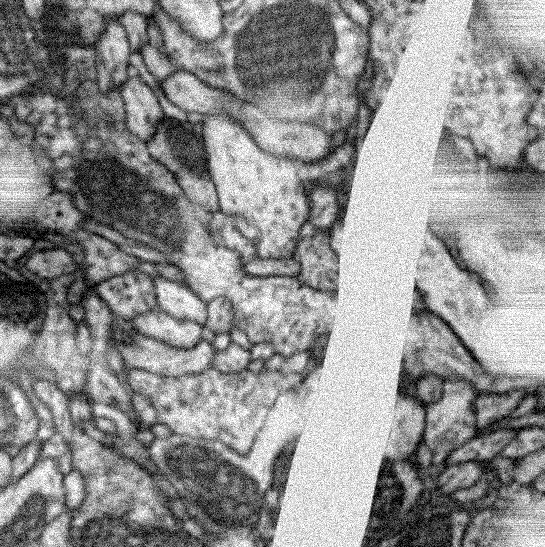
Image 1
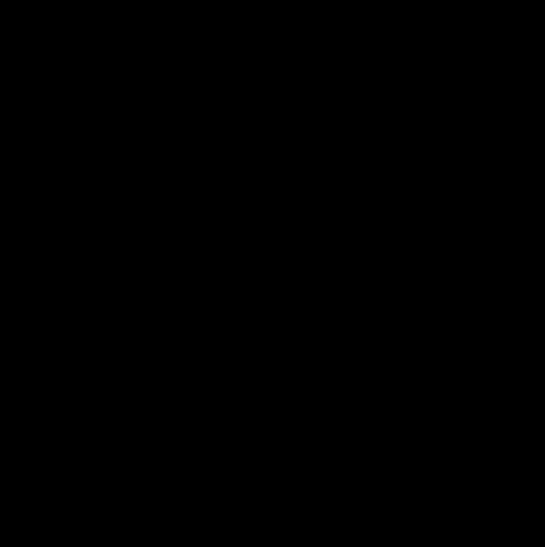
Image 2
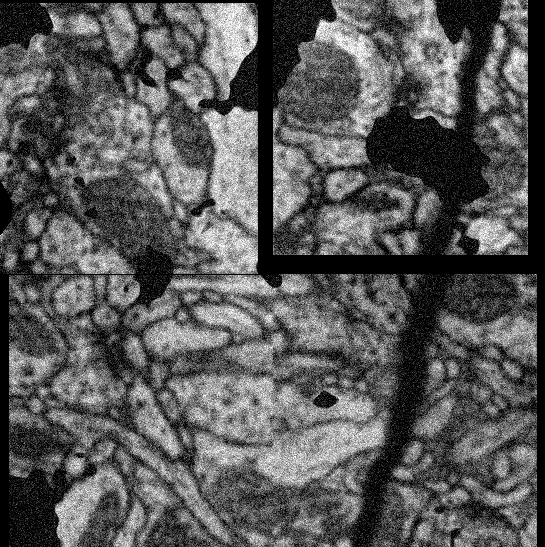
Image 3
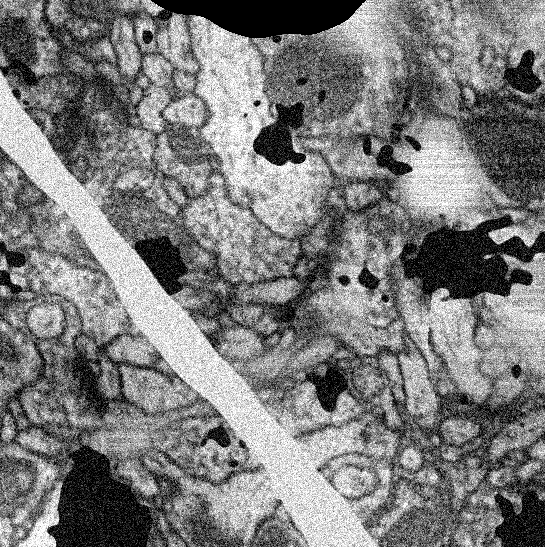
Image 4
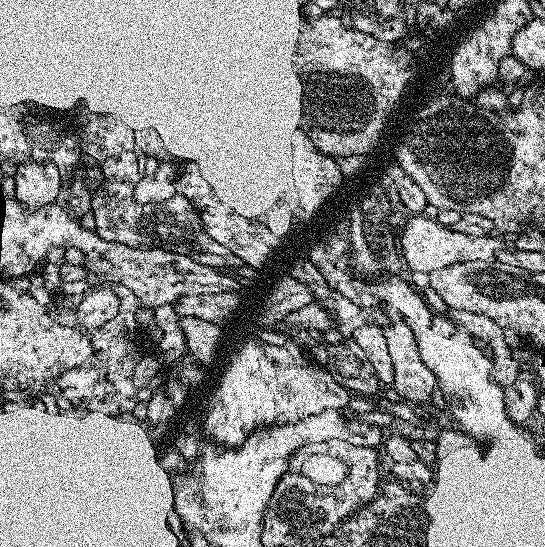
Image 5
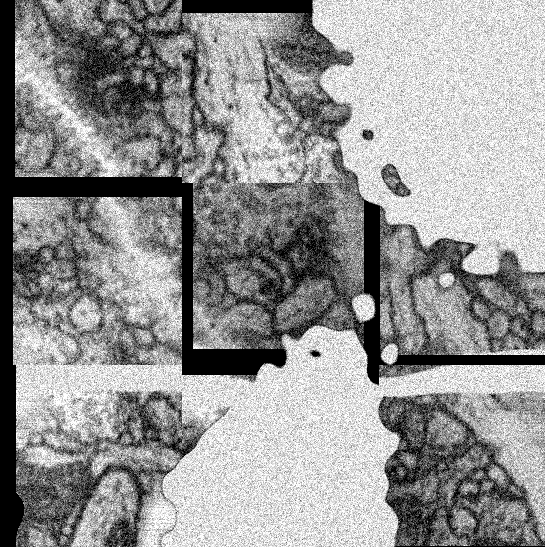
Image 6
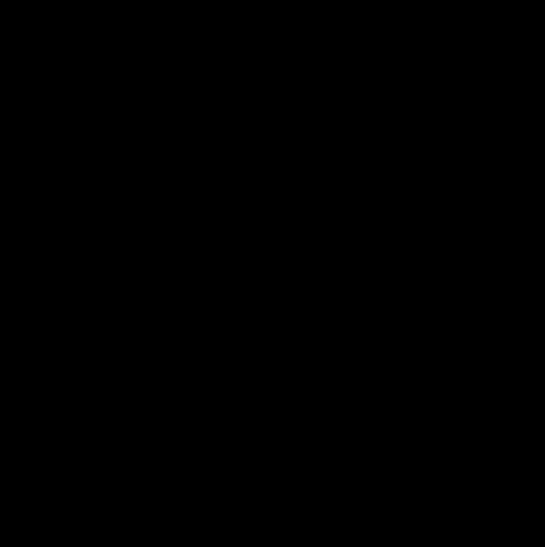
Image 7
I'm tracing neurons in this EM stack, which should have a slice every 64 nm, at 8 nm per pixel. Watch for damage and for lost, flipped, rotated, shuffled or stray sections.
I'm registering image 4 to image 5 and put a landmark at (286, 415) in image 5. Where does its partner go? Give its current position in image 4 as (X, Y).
(302, 435)

